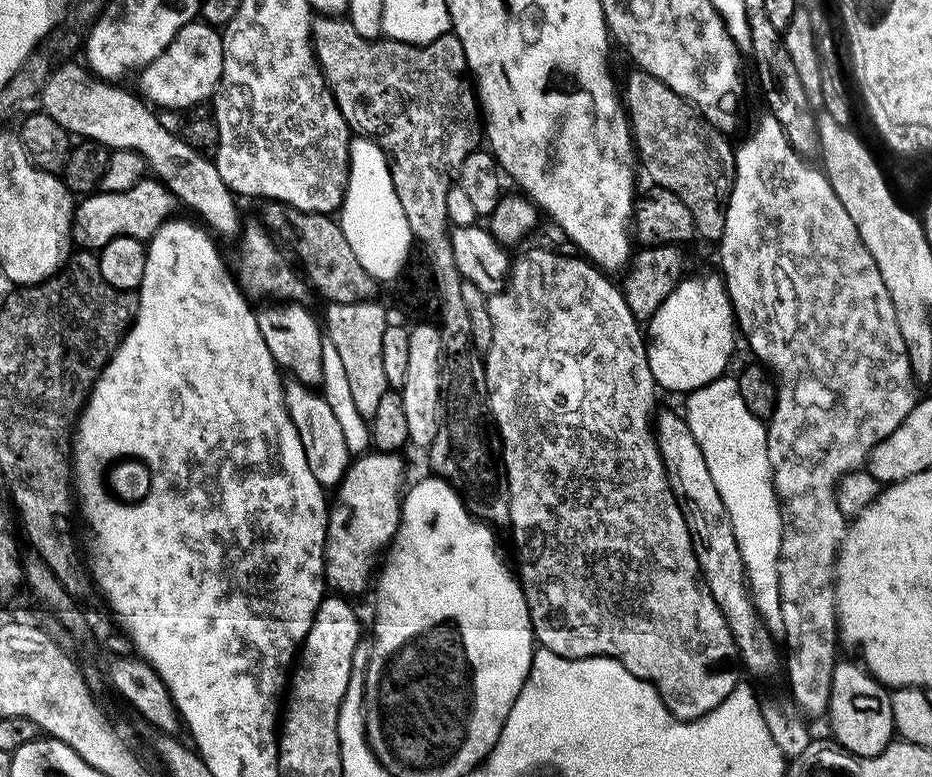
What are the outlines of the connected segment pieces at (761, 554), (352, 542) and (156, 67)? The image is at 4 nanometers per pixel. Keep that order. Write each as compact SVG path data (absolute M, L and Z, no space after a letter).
M725 374L719 380L687 393L686 419L702 454L710 466L714 486L722 494L738 539L745 576L756 610L771 631L783 629L780 594L780 548L783 524L780 503L773 486L768 450L768 429L742 402L739 383Z
M375 450L369 451L367 454L357 455L355 459L351 461L348 465L348 473L344 475L343 480L340 481L338 487L335 489L334 495L336 495L336 504L331 505L330 511L328 513L328 541L324 547L324 574L329 585L332 584L337 593L343 594L348 598L356 598L359 592L364 592L368 588L368 583L373 583L374 580L374 569L377 567L376 559L380 556L380 551L384 547L387 549L389 545L395 541L396 532L400 529L400 522L402 519L402 497L406 491L406 483L404 484L404 464L400 461L401 457L394 452L378 452Z
M193 22L187 24L187 26L180 30L178 35L174 38L174 42L170 42L170 46L166 46L166 50L161 56L154 58L154 62L150 62L145 68L139 69L138 77L140 76L141 88L139 88L139 91L143 93L153 105L161 104L164 108L185 108L185 110L191 110L197 106L203 105L205 103L204 99L206 99L207 96L209 99L209 97L215 93L216 89L220 87L223 69L223 35L221 35L213 25L203 22Z

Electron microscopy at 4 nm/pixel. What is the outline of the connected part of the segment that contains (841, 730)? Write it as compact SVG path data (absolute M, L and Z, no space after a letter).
M837 663L832 670L828 689L827 719L832 719L832 732L837 744L861 758L876 756L894 739L890 692L859 663Z

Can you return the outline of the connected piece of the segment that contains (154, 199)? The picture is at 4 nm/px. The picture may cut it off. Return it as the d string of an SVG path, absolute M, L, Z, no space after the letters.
M155 178L139 180L133 188L125 192L97 191L88 194L75 205L72 218L72 238L77 245L88 250L99 250L116 236L133 236L142 241L152 239L165 220L173 215L172 191Z

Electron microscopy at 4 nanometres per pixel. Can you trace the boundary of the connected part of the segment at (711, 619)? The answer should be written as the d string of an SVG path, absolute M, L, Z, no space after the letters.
M537 246L530 248L525 256L511 261L504 289L488 297L492 344L486 350L483 361L484 387L496 420L496 429L500 431L504 473L508 475L508 518L512 540L520 555L518 579L528 603L532 635L539 647L567 660L585 660L591 656L611 656L613 660L619 660L626 670L630 670L630 674L656 688L660 701L677 720L696 720L714 711L736 689L738 653L730 626L701 573L692 532L672 492L664 459L656 445L652 407L656 404L658 385L650 370L648 345L641 321L630 314L623 291L617 285L615 288L608 281L611 279L595 264L576 254L559 256L556 250Z

